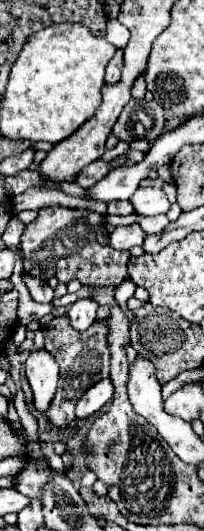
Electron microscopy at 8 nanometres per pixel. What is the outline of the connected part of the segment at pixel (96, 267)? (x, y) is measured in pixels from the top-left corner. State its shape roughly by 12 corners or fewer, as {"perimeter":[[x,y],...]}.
{"perimeter":[[40,208],[24,270],[40,280],[120,286],[128,250],[104,246],[106,214]]}

